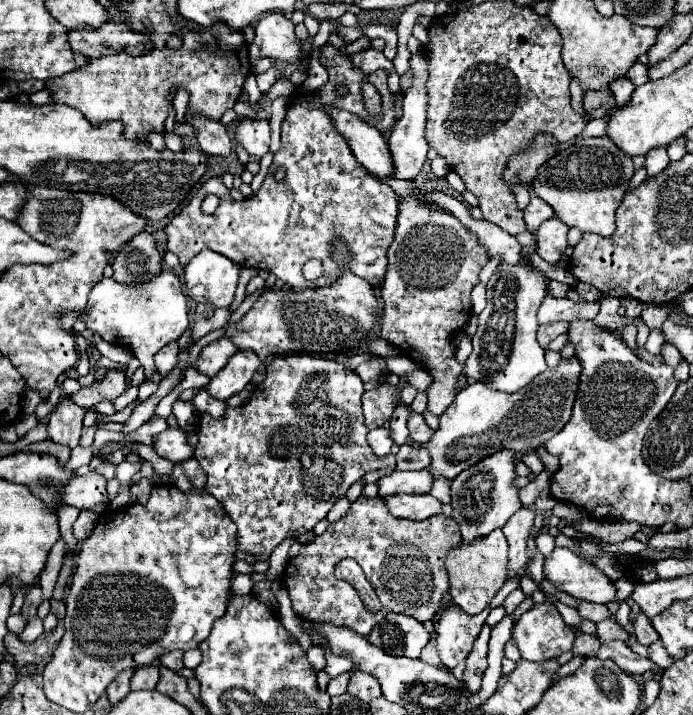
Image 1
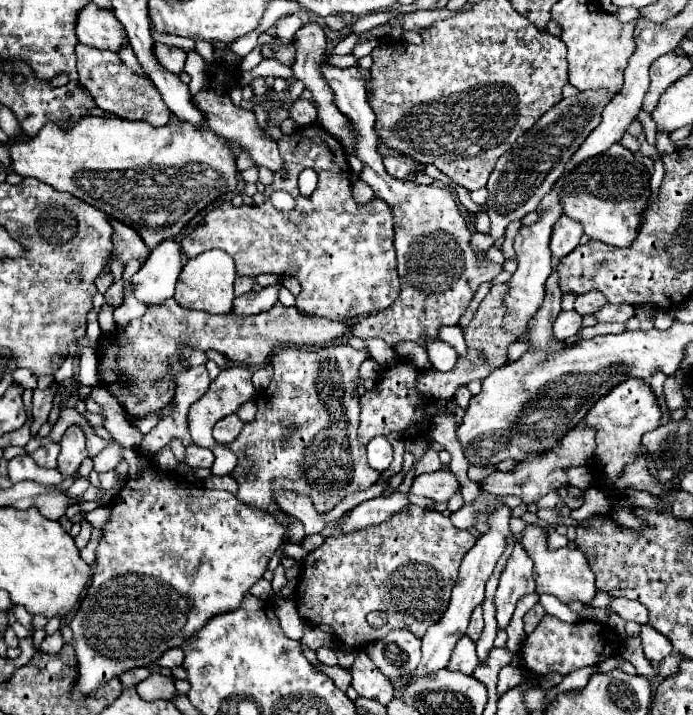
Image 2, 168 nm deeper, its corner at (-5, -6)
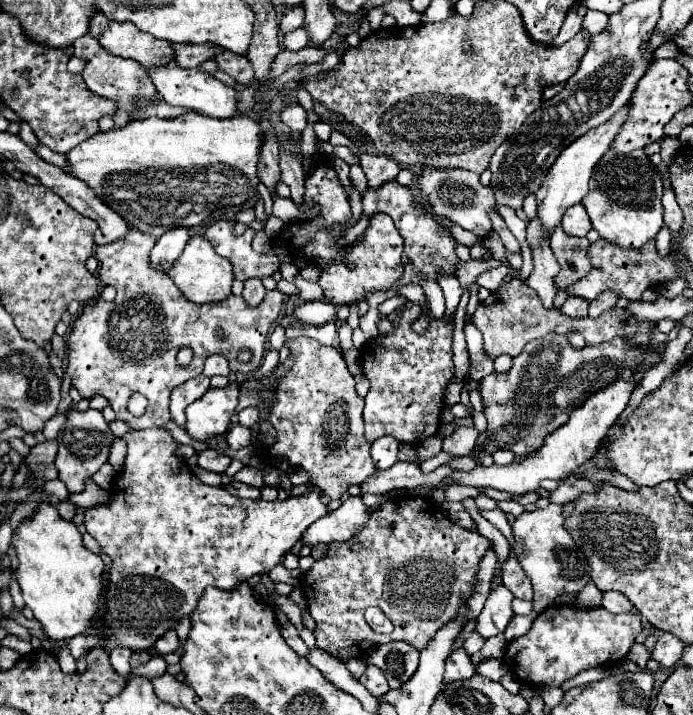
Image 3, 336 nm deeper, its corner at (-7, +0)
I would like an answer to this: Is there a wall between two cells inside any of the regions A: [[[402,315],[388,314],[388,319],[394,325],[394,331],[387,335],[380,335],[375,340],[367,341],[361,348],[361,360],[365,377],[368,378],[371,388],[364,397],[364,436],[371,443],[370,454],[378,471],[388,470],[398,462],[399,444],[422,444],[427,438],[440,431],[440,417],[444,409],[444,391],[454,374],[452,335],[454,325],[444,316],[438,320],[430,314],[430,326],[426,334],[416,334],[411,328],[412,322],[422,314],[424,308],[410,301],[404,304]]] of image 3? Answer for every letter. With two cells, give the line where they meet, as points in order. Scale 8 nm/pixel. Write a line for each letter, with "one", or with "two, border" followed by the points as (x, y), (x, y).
A: two, border (371, 443), (377, 437), (383, 435), (392, 435), (399, 443)

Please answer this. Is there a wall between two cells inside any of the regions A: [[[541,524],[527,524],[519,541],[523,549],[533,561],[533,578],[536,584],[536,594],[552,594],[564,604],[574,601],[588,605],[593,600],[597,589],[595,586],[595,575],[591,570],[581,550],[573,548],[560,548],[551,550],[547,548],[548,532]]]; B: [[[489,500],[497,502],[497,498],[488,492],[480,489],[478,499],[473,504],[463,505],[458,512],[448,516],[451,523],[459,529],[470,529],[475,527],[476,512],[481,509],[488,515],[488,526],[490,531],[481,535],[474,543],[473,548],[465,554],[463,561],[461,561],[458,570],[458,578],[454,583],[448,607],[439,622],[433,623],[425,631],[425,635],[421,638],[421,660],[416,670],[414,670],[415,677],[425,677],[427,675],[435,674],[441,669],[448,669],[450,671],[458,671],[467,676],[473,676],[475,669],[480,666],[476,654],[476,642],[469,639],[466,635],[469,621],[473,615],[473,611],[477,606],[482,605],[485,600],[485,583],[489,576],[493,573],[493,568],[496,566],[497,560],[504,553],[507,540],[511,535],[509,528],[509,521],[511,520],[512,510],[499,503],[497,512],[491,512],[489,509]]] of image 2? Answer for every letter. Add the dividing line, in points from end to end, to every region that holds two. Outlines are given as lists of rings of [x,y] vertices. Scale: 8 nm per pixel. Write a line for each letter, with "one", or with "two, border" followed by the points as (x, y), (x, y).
A: one
B: two, border (465, 635), (454, 645), (448, 659), (447, 668)

